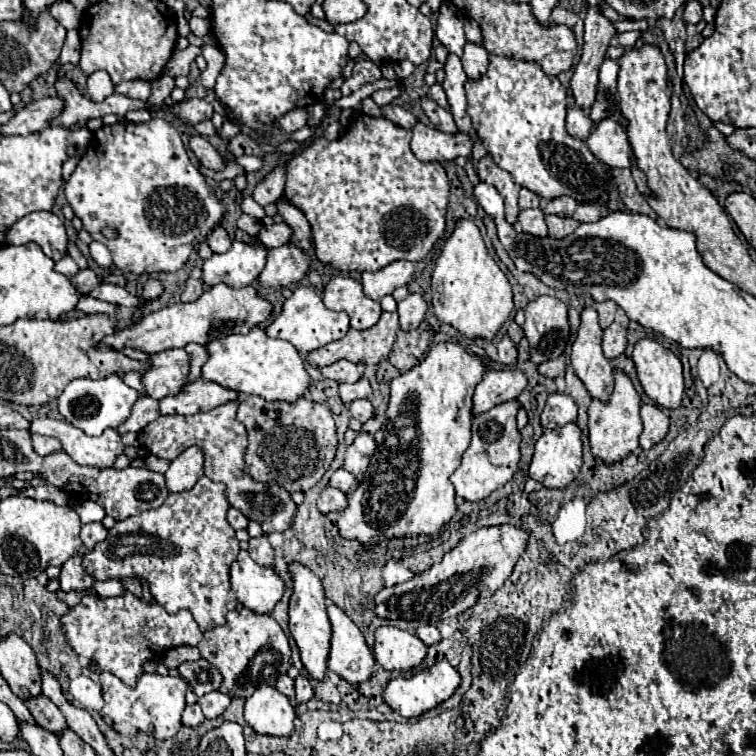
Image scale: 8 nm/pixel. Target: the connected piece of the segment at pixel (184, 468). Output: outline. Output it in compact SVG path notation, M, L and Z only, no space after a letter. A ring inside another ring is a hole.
M188 447L186 451L182 451L170 463L170 469L164 473L168 491L180 493L194 487L194 483L204 475L202 463L204 463L204 455L198 447Z

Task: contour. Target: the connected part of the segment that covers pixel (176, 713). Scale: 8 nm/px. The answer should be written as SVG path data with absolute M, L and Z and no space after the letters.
M110 673L100 675L102 693L104 693L104 707L102 715L110 717L114 723L130 723L136 729L154 735L156 739L170 739L178 733L182 727L182 711L186 707L184 695L186 695L186 683L172 675L150 675L142 673L138 679L138 685L130 689L124 685L118 677Z

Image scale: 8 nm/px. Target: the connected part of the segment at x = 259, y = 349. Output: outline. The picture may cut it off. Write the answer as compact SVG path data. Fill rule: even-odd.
M254 327L248 335L230 335L212 341L206 347L210 359L202 367L202 379L222 383L222 387L230 387L242 395L258 395L268 403L296 403L312 385L312 377L308 375L304 359L298 355L296 347L282 339L270 339L260 327Z

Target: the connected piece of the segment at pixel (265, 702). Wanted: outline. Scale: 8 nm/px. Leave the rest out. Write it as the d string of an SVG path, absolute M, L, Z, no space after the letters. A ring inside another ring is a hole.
M258 687L246 699L244 719L256 733L284 737L294 731L296 711L290 699L276 687Z

